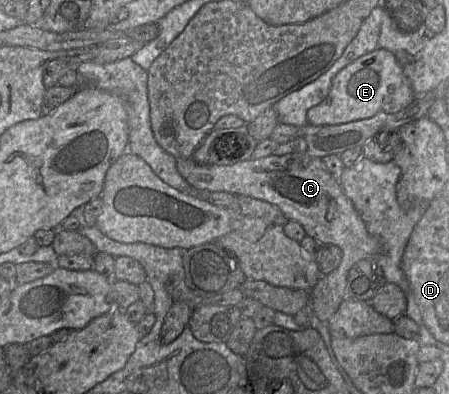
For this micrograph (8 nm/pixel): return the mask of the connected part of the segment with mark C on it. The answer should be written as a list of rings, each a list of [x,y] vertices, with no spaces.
[[[307,152],[291,153],[249,159],[233,165],[201,165],[190,158],[177,159],[176,168],[193,188],[244,195],[275,205],[288,220],[299,223],[306,236],[321,245],[333,244],[342,250],[339,266],[329,274],[322,275],[310,290],[309,305],[321,322],[327,323],[346,299],[345,288],[350,268],[357,261],[376,257],[382,251],[381,242],[368,232],[339,180],[329,172],[322,158],[310,156]]]

